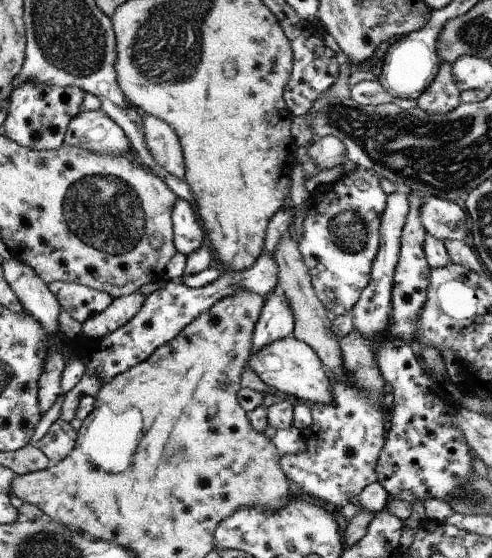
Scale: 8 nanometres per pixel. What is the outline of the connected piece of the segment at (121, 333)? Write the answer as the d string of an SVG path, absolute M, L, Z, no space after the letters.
M261 253L256 263L246 271L236 271L236 273L224 273L212 283L192 289L184 285L180 280L171 280L168 285L156 290L144 299L140 311L122 327L118 327L113 333L108 333L101 339L88 340L79 333L63 337L61 331L58 331L56 345L62 349L62 355L66 363L70 361L71 356L74 359L80 359L86 367L86 373L92 375L96 373L100 379L100 385L110 383L116 375L128 371L133 365L142 363L148 359L158 347L173 340L189 323L200 315L203 311L208 311L214 303L224 299L226 295L244 289L262 295L265 298L268 293L275 291L278 285L278 265L270 253Z

